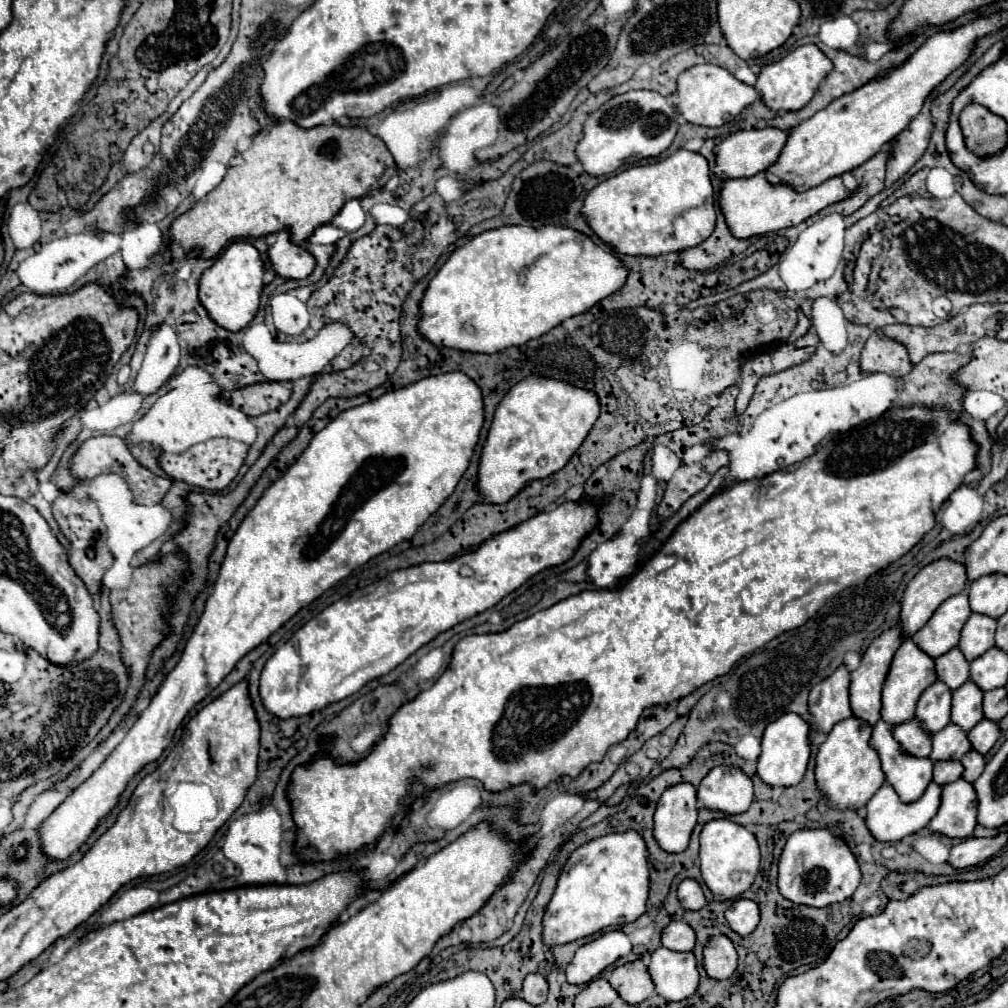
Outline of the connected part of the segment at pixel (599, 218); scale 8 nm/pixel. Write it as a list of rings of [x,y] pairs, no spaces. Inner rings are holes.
[[[683,149],[659,163],[625,169],[589,191],[583,201],[583,217],[617,255],[657,257],[691,249],[705,241],[715,227],[707,159]]]

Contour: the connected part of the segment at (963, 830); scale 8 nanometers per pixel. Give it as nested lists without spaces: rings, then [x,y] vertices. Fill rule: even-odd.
[[[965,777],[943,787],[939,813],[931,819],[929,829],[947,837],[967,839],[977,827],[975,785]]]

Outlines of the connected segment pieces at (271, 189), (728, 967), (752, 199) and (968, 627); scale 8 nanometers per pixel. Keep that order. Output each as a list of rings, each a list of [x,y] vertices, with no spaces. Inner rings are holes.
[[[279,121],[273,129],[261,133],[253,141],[253,145],[243,153],[243,163],[231,167],[217,189],[207,193],[187,213],[173,221],[169,227],[171,257],[175,259],[189,249],[199,249],[199,255],[203,257],[215,257],[235,239],[265,237],[281,231],[283,227],[291,227],[293,243],[305,245],[313,231],[329,223],[349,199],[365,197],[371,189],[383,187],[397,173],[399,167],[387,145],[363,127],[341,127],[333,123],[299,129],[293,121]]]
[[[715,935],[709,939],[703,951],[703,965],[711,979],[731,977],[737,971],[737,963],[737,949],[727,935]]]
[[[757,173],[755,177],[723,181],[723,185],[719,189],[719,209],[727,221],[727,227],[731,229],[731,235],[739,237],[739,239],[749,239],[755,235],[769,233],[769,231],[799,225],[801,221],[815,215],[823,207],[845,199],[849,193],[851,191],[843,185],[841,177],[833,177],[817,187],[811,187],[809,191],[799,193],[789,185],[775,187],[765,179],[763,173]]]
[[[971,613],[961,631],[961,641],[959,641],[959,649],[965,653],[967,661],[977,659],[995,645],[995,627],[997,619],[981,613]]]

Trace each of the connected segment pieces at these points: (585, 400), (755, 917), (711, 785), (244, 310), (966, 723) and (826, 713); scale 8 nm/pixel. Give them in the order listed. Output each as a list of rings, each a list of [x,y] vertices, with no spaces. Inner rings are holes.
[[[541,375],[519,381],[495,409],[491,429],[487,433],[487,439],[481,451],[477,477],[479,477],[479,493],[483,493],[483,503],[507,503],[527,483],[535,479],[545,479],[557,473],[559,469],[563,469],[563,465],[571,459],[571,455],[587,437],[597,417],[599,417],[599,401],[597,401],[597,395],[591,391],[573,387],[567,381],[547,379]]]
[[[735,899],[725,911],[725,919],[739,935],[749,935],[759,923],[759,905],[751,899]]]
[[[715,767],[701,781],[697,799],[713,811],[723,811],[729,815],[745,813],[755,799],[753,781],[741,769]]]
[[[235,241],[201,275],[199,301],[217,325],[221,325],[227,331],[241,331],[251,323],[251,319],[259,309],[259,297],[265,287],[263,273],[265,273],[265,263],[259,251],[249,241]]]
[[[967,681],[953,693],[951,721],[969,731],[981,719],[983,719],[983,691],[973,681]]]
[[[841,665],[811,689],[809,713],[815,719],[817,731],[831,731],[835,723],[851,717],[849,683],[851,671]]]

